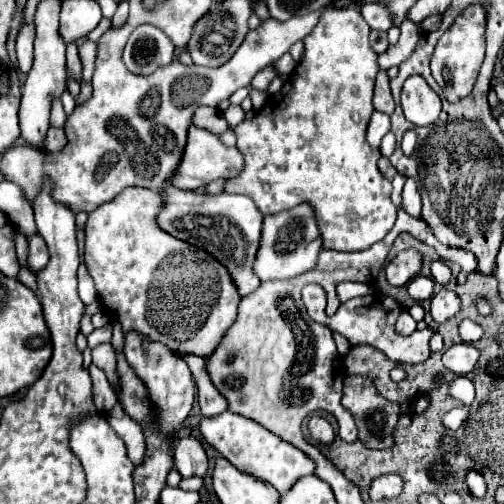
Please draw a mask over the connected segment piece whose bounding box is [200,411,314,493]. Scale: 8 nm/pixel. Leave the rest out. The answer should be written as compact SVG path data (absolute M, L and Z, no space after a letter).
M226 411L220 417L202 419L200 431L202 431L204 439L214 449L218 449L234 467L238 467L242 473L254 475L256 479L270 483L280 493L288 491L300 477L314 475L314 463L306 453L302 453L294 445L282 441L280 437L276 437L274 433L270 433L268 429L264 429L262 425L258 425L252 419Z

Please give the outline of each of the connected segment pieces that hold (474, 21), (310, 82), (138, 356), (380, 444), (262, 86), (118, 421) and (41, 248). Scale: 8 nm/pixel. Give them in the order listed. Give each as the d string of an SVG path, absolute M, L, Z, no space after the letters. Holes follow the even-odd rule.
M476 3L476 5L468 5L462 11L462 15L456 17L452 27L440 37L430 61L430 69L432 69L432 77L438 81L438 85L442 85L442 93L448 101L459 101L472 91L478 69L484 61L484 31L486 31L486 9ZM442 67L448 67L452 71L451 84L442 83Z
M326 7L324 13L320 15L320 21L316 23L316 27L312 29L312 33L308 37L304 37L304 57L302 61L298 63L298 67L294 69L294 73L290 75L290 79L284 83L284 87L270 95L268 97L268 103L250 119L250 121L242 121L238 123L232 131L236 133L236 147L240 149L240 153L244 155L244 171L238 175L238 181L232 179L232 181L226 181L224 183L224 191L226 193L242 193L242 195L248 195L254 199L254 203L258 205L258 209L264 213L264 215L274 215L278 211L286 211L290 207L294 207L296 203L302 203L302 201L308 201L312 203L314 211L316 211L316 221L318 221L318 227L320 227L320 233L322 233L322 241L324 241L324 249L334 249L334 251L364 251L368 247L372 247L374 243L378 243L380 239L386 237L386 233L392 229L394 221L396 221L396 207L392 205L390 201L390 191L392 191L392 185L390 181L378 171L378 159L380 159L380 151L378 149L372 149L368 143L366 143L366 127L368 127L368 119L374 111L372 107L372 91L374 91L374 79L376 79L376 73L378 73L378 63L376 63L376 53L370 49L370 43L368 43L368 33L370 33L370 27L368 23L364 21L364 17L360 15L360 11L356 11L354 7L342 7L342 9L336 9L336 7Z
M128 331L124 335L124 349L122 351L126 351L128 363L132 365L136 375L150 389L150 397L152 397L154 407L158 411L160 429L168 435L174 435L180 429L180 423L188 417L192 403L194 403L194 381L192 381L192 373L190 373L188 365L184 363L184 359L180 355L172 353L172 349L168 349L168 345L160 345L156 341L150 341L150 339L142 337L138 331Z
M348 375L344 379L344 397L342 405L352 413L356 427L358 427L358 439L368 447L368 449L390 449L394 445L394 427L396 421L402 413L398 403L388 403L382 395L376 393L376 387L368 377L362 375Z
M266 67L264 71L260 71L254 79L252 79L252 89L258 89L258 91L268 91L268 85L270 85L270 81L276 77L276 71L272 69L272 67Z
M118 403L108 411L108 423L114 427L114 431L118 433L118 437L126 443L128 457L136 465L142 463L146 447L144 447L144 435L142 435L140 425L136 421L132 421Z
M32 235L26 239L28 239L28 267L32 273L38 273L48 265L48 259L50 259L48 247L42 235Z

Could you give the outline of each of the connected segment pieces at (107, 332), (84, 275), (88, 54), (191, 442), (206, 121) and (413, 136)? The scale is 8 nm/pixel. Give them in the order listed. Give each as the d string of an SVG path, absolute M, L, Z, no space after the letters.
M104 325L100 329L94 329L90 335L88 335L88 347L96 347L100 343L106 343L112 339L112 327L110 325Z
M86 265L79 266L77 276L79 296L85 305L90 305L97 299L97 291L95 289L94 281L88 273Z
M86 40L78 48L82 63L82 81L90 81L94 73L94 61L96 61L97 46L94 42Z
M194 437L178 439L174 445L174 463L182 477L204 477L208 471L208 457L202 443Z
M198 107L192 123L200 129L206 129L206 131L214 133L214 135L222 135L226 129L230 129L222 111L216 109L216 107Z
M414 129L405 132L402 138L401 147L405 155L411 155L416 149L417 133Z

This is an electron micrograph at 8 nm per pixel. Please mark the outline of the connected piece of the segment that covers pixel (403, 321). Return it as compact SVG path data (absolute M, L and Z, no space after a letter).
M402 311L402 313L400 313L400 317L398 317L398 321L396 321L396 331L398 331L400 335L412 335L412 333L416 331L416 321L410 317L408 311Z

